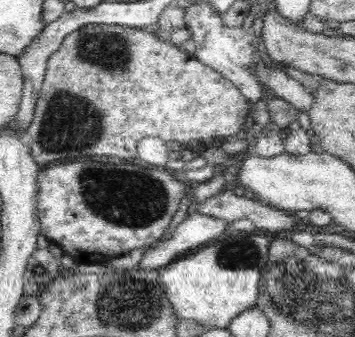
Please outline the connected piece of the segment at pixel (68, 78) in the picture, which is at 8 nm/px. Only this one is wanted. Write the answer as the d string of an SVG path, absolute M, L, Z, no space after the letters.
M89 24L66 35L60 47L48 55L46 69L44 69L43 85L38 93L38 100L34 107L34 115L27 127L28 144L36 164L41 167L52 163L84 162L88 157L120 157L120 159L137 159L137 143L145 137L158 137L162 141L176 141L183 148L201 153L216 144L220 137L234 135L244 127L246 118L251 111L251 103L241 94L241 91L221 73L204 65L193 55L183 52L175 44L169 43L159 33L143 31L141 28L123 27L122 25Z

